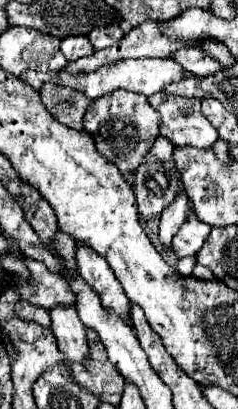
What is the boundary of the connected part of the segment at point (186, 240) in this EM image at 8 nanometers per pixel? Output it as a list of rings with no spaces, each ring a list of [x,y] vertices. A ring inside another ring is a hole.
[[[191,212],[189,218],[187,218],[187,222],[185,222],[185,224],[181,226],[181,230],[173,236],[173,242],[171,242],[173,254],[175,254],[177,258],[195,256],[195,254],[201,250],[201,246],[203,246],[205,238],[209,236],[209,232],[211,232],[211,226],[205,224],[205,222],[201,222],[201,220],[197,220],[195,214]]]

